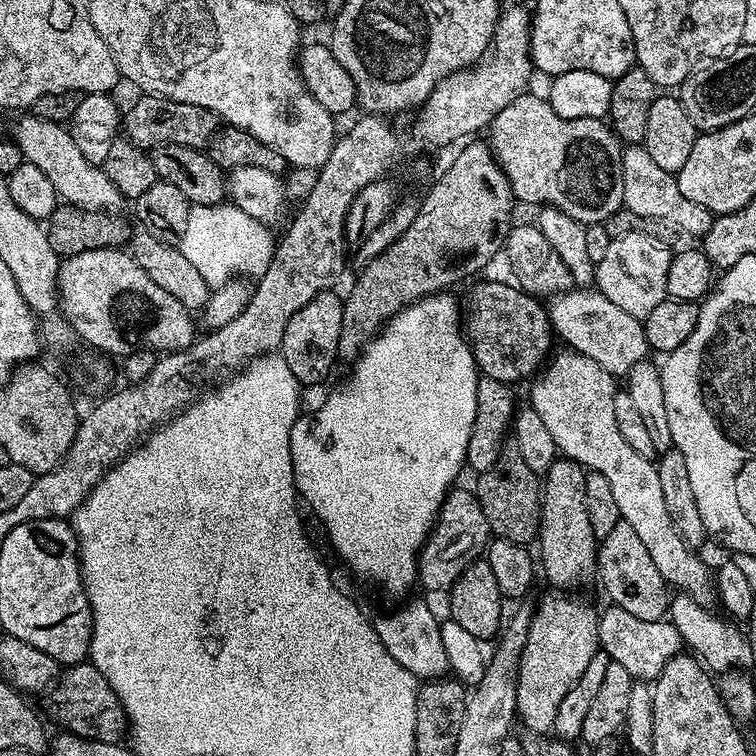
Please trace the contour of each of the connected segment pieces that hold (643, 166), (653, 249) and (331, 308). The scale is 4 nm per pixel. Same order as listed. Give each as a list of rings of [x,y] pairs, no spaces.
[[[642,146],[625,147],[620,161],[622,162],[623,207],[634,210],[634,214],[670,222],[683,235],[685,232],[688,236],[703,238],[708,233],[714,219],[713,212],[706,210],[706,206],[698,206],[698,202],[690,202],[690,198],[685,198],[678,190],[675,175],[656,165],[654,158],[650,158],[650,154],[646,154]]]
[[[626,234],[622,238],[612,240],[602,262],[596,265],[594,277],[595,287],[614,306],[626,310],[631,316],[645,317],[668,296],[666,278],[670,270],[673,253],[654,238],[646,238],[646,234]]]
[[[336,290],[319,292],[302,306],[302,310],[298,310],[298,314],[294,314],[294,318],[290,318],[290,322],[286,322],[278,352],[301,386],[322,383],[331,374],[332,367],[338,364],[343,306],[342,296]]]

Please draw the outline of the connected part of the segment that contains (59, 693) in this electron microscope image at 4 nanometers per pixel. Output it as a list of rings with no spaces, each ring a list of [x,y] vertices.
[[[81,662],[65,667],[62,675],[51,687],[52,716],[67,730],[83,739],[98,742],[119,744],[125,739],[128,720],[122,710],[122,702],[118,702],[118,694],[102,678],[102,670],[98,670],[91,662]]]

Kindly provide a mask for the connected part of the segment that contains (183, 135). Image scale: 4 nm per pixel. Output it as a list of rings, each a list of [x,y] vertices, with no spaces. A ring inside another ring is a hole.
[[[144,94],[132,109],[122,116],[122,132],[130,143],[145,150],[155,150],[166,146],[190,146],[207,149],[213,136],[220,131],[222,121],[219,116],[202,106],[190,106],[186,102],[174,102],[164,96]]]

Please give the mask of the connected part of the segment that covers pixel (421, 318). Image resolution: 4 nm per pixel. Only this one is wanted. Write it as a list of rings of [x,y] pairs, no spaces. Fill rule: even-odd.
[[[452,294],[423,296],[418,302],[406,306],[396,316],[391,316],[388,323],[380,329],[378,335],[368,343],[358,359],[351,365],[352,373],[329,394],[324,405],[317,412],[297,416],[290,430],[290,458],[296,479],[296,491],[299,499],[312,507],[312,512],[324,523],[328,531],[328,540],[332,548],[364,580],[373,580],[381,584],[392,596],[408,592],[418,580],[418,561],[420,550],[428,540],[436,519],[440,517],[440,508],[452,491],[460,471],[465,471],[468,458],[468,443],[474,426],[474,414],[478,406],[478,375],[474,354],[468,337],[462,331],[462,310],[456,305]]]

